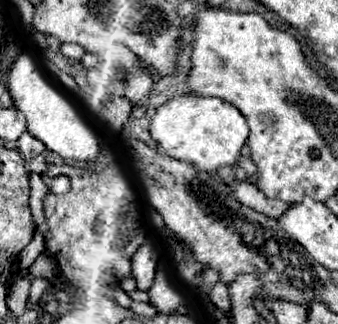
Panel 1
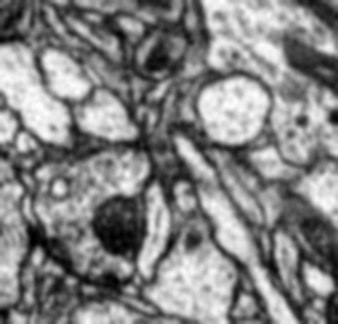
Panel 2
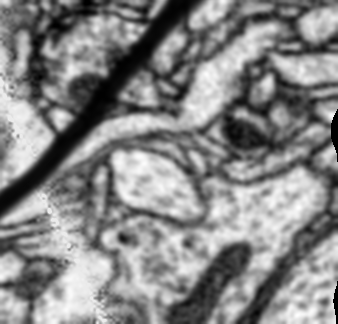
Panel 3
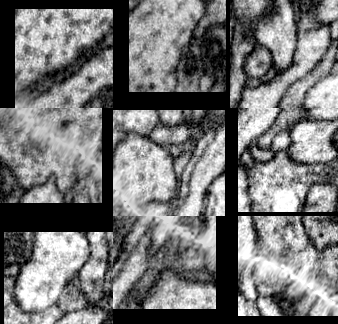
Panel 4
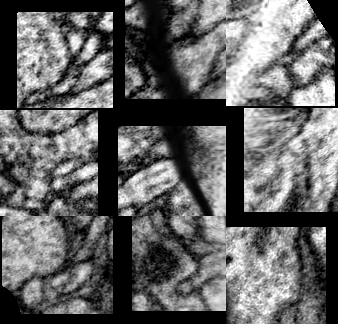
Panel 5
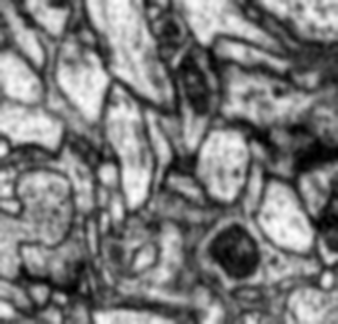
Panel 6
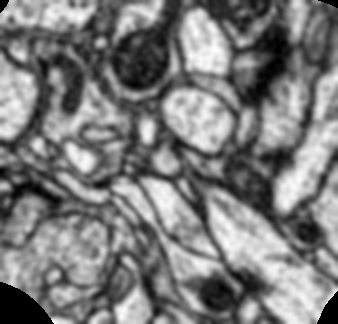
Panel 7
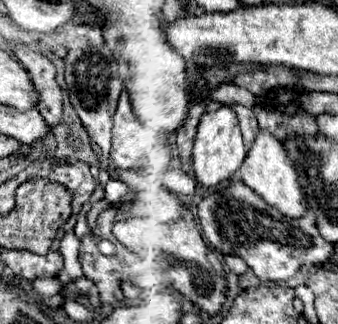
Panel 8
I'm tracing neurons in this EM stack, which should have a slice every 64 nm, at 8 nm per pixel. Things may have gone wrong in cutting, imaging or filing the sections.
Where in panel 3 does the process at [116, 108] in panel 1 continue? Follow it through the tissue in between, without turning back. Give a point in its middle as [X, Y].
[77, 70]

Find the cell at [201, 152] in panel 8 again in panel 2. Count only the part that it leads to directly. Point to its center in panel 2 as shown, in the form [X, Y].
[233, 110]

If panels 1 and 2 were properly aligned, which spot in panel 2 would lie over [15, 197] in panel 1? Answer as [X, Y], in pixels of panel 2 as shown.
[12, 203]

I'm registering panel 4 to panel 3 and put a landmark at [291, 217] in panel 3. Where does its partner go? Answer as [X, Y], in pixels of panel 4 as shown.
[142, 22]

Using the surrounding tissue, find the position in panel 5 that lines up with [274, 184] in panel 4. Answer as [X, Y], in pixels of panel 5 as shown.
[148, 144]

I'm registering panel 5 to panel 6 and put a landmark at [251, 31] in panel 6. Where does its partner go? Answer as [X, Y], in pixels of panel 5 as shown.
[331, 168]

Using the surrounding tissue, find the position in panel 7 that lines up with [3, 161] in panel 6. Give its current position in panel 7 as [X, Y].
[92, 304]

